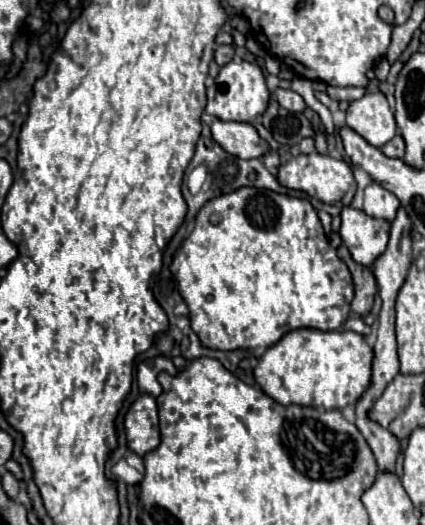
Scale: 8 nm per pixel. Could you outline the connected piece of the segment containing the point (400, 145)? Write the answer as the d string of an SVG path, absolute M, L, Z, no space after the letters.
M397 133L387 145L381 147L381 151L387 155L387 157L393 157L393 159L403 159L405 155L405 143L403 143L403 137Z

